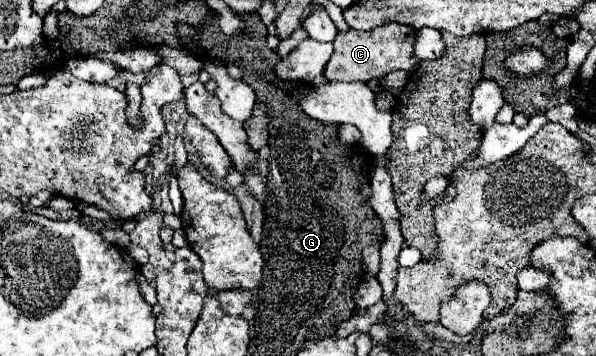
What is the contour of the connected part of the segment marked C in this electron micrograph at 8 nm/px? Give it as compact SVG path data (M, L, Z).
M389 22L385 26L377 26L377 30L369 30L369 32L361 32L361 30L339 32L333 40L335 52L329 60L329 64L325 66L325 76L329 80L341 80L341 82L355 82L355 80L369 82L375 78L385 78L393 70L405 70L407 74L411 74L411 70L417 70L417 66L421 64L421 60L413 52L415 38L417 38L417 30L413 30L411 26L401 26L399 22Z

